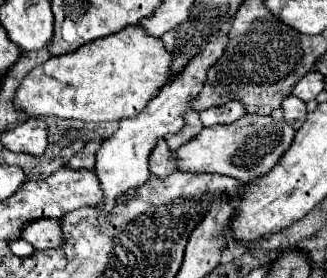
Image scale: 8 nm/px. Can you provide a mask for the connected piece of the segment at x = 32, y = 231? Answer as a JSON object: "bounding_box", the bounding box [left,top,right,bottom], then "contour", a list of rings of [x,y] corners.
{"bounding_box":[21,219,65,251],"contour":[[[57,219],[33,221],[23,229],[21,237],[25,241],[29,241],[39,251],[41,249],[55,249],[65,243],[63,233],[61,233],[61,221],[57,221]]]}

